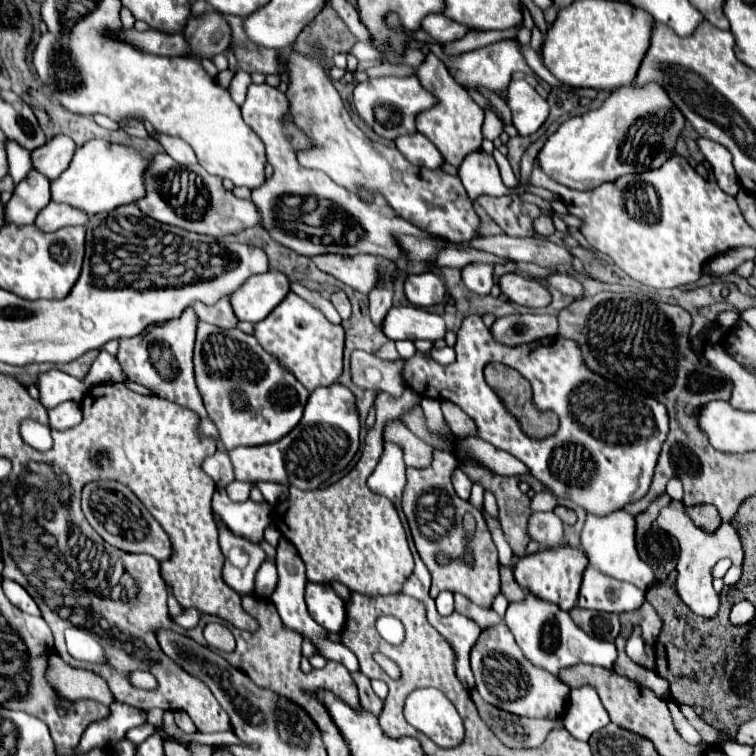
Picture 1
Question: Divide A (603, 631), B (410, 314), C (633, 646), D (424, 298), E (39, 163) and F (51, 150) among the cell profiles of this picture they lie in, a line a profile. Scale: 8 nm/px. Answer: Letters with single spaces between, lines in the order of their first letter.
A
B
C
D
E F

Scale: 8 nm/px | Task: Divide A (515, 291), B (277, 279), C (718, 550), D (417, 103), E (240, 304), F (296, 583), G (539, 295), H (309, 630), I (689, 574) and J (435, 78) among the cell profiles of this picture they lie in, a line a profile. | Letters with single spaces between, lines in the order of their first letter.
A G
B E
C I
D
F H
J

